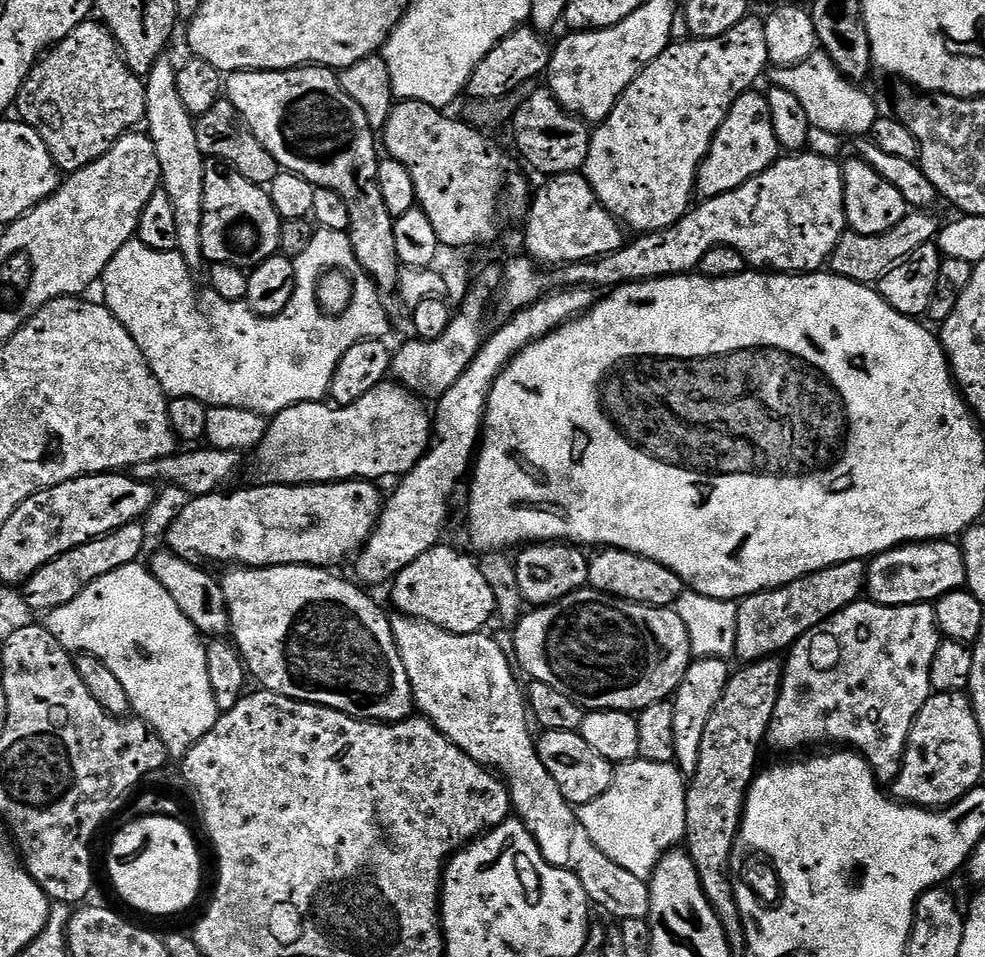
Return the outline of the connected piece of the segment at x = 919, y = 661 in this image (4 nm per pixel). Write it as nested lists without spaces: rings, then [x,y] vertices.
[[[861,598],[846,606],[838,614],[823,620],[798,638],[783,661],[784,674],[780,677],[780,693],[774,706],[772,721],[766,737],[780,752],[800,754],[803,748],[815,744],[847,746],[859,752],[872,767],[877,781],[891,782],[900,773],[908,735],[916,715],[933,695],[930,686],[930,666],[941,642],[936,626],[936,609],[931,603],[886,606]]]

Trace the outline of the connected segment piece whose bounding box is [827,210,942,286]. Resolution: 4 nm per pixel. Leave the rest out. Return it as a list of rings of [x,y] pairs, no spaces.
[[[928,210],[909,211],[908,215],[902,218],[902,222],[894,226],[894,230],[886,230],[882,234],[867,236],[851,230],[845,231],[828,259],[827,267],[834,276],[841,276],[859,284],[875,285],[895,264],[914,254],[918,246],[926,246],[937,239],[942,224],[941,221],[936,221],[932,214]]]

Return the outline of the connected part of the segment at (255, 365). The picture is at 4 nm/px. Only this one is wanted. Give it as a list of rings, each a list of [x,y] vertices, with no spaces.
[[[320,228],[314,234],[314,238],[310,238],[310,246],[306,246],[306,250],[302,250],[302,254],[295,257],[294,263],[296,266],[296,289],[294,290],[294,298],[290,298],[286,310],[282,310],[277,316],[257,316],[247,303],[230,302],[215,294],[207,294],[208,296],[202,297],[196,304],[196,284],[192,281],[194,272],[189,268],[188,263],[180,257],[179,252],[150,250],[150,246],[133,238],[126,242],[126,246],[122,246],[122,250],[118,250],[118,254],[114,254],[114,258],[110,258],[102,277],[102,285],[104,284],[102,300],[107,308],[116,315],[118,322],[122,322],[122,326],[126,326],[130,338],[134,338],[138,350],[142,350],[150,370],[156,375],[158,382],[169,397],[198,398],[198,402],[207,404],[213,409],[241,408],[244,412],[257,412],[260,416],[271,418],[295,404],[323,401],[328,396],[328,387],[334,378],[334,370],[338,366],[342,354],[346,354],[346,350],[350,350],[350,346],[363,340],[387,337],[388,332],[388,316],[384,313],[383,302],[380,301],[382,299],[381,293],[378,291],[376,283],[362,270],[352,249],[352,238],[348,232],[335,232]]]

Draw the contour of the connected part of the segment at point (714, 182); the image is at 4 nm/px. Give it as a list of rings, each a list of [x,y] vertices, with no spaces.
[[[756,91],[743,92],[734,102],[734,106],[730,106],[722,126],[716,131],[708,156],[700,163],[696,175],[697,197],[709,200],[734,190],[750,178],[765,172],[781,155],[782,149],[770,122],[768,97],[763,91]]]

